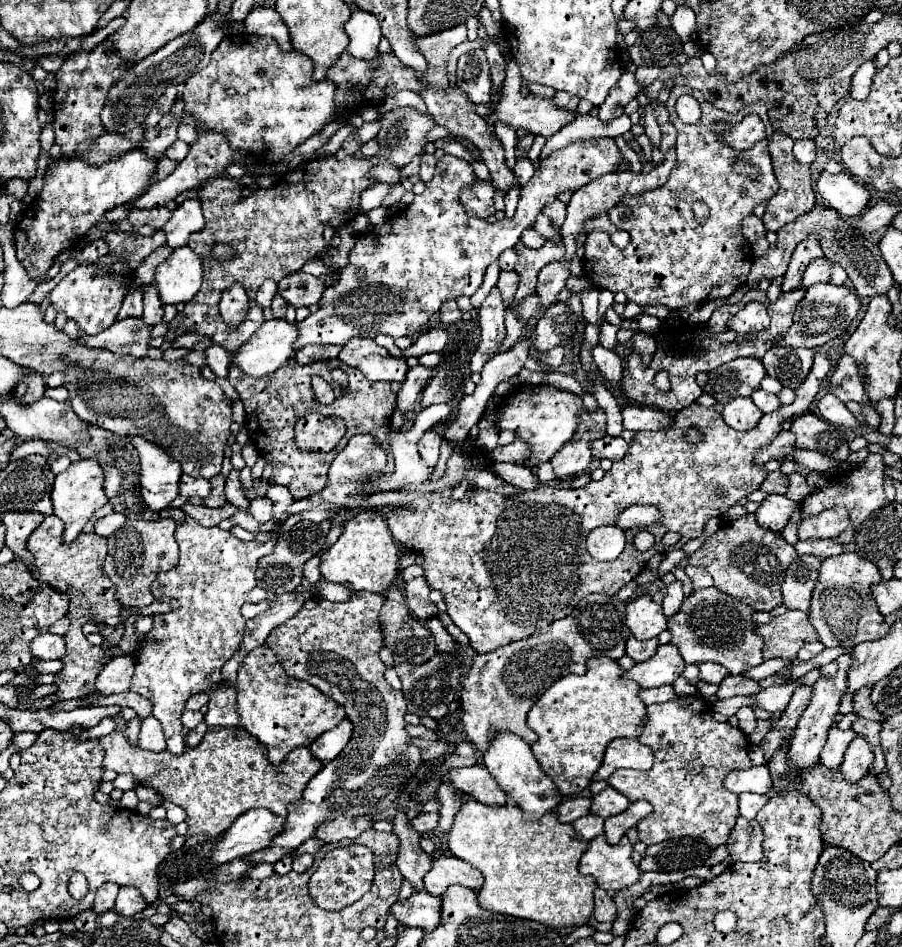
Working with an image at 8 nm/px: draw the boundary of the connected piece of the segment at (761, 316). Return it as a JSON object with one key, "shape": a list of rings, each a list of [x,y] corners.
{"shape":[[[753,303],[753,307],[743,307],[735,319],[729,319],[727,327],[735,329],[737,333],[757,333],[769,327],[769,315],[767,307],[761,303]]]}

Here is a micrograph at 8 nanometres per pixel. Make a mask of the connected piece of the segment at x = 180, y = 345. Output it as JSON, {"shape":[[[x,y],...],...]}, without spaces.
{"shape":[[[185,333],[171,343],[173,349],[207,349],[209,345],[211,339],[203,339],[201,335],[191,335],[191,333]]]}

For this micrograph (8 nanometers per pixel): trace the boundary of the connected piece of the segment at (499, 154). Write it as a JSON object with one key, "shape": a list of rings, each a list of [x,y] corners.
{"shape":[[[423,87],[423,91],[419,95],[427,103],[427,109],[433,115],[433,119],[435,119],[437,125],[445,127],[455,137],[461,135],[463,139],[471,141],[475,147],[481,149],[481,159],[489,167],[489,173],[491,173],[491,179],[493,179],[493,185],[495,185],[497,191],[501,191],[503,195],[507,195],[509,189],[519,187],[513,171],[505,165],[505,151],[503,151],[501,141],[497,137],[493,137],[493,131],[491,131],[489,123],[483,117],[479,117],[477,113],[473,113],[471,101],[467,99],[467,95],[463,95],[463,91],[459,91],[457,87],[449,87],[445,91],[435,91],[435,87]]]}

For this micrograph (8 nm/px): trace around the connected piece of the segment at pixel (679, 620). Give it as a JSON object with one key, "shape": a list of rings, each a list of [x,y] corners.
{"shape":[[[717,587],[695,591],[691,597],[685,597],[681,611],[669,619],[669,631],[671,643],[679,647],[687,665],[713,661],[727,667],[731,675],[743,675],[763,663],[763,639],[755,635],[753,609],[729,595],[723,595]]]}

